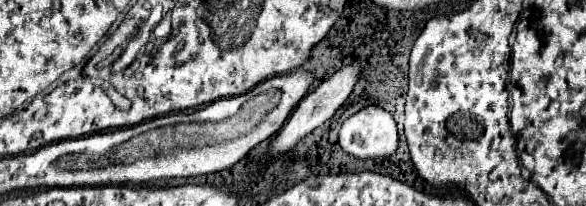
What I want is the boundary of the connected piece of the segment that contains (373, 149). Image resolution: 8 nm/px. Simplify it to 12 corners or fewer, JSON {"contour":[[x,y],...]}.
{"contour":[[376,105],[348,117],[340,147],[388,157],[398,147],[392,115]]}

